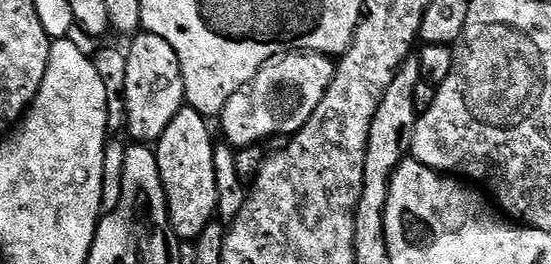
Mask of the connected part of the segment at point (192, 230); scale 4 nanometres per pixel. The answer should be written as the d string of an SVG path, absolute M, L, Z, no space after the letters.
M182 108L155 142L159 176L169 205L169 224L172 233L176 237L178 234L181 240L196 240L203 228L214 221L217 212L213 163L215 141L209 135L209 126L205 122L208 122L206 115L192 108Z

